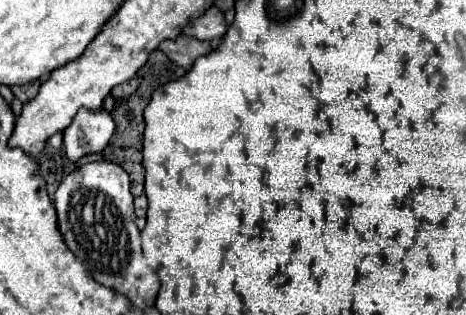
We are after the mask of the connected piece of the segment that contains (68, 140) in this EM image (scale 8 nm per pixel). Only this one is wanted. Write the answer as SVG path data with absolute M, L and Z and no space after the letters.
M80 109L74 121L62 131L64 153L76 163L80 157L90 153L100 153L114 133L114 119L108 111L88 111Z

